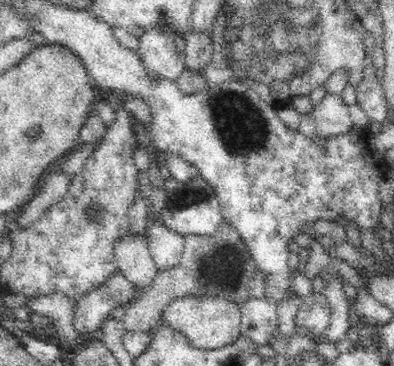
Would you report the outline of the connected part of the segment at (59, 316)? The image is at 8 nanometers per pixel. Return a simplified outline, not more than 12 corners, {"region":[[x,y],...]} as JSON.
{"region":[[61,293],[30,298],[31,314],[53,321],[60,342],[77,348],[75,306]]}

